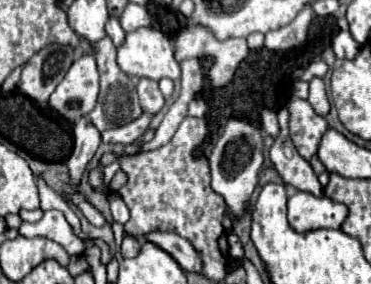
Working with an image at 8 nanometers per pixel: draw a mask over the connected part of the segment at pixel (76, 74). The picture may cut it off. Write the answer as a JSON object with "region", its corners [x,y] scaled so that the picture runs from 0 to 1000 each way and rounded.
{"region":[[[226,194],[194,222],[167,292],[135,335],[135,377],[183,426],[237,405],[264,349],[264,243],[248,194]]]}

